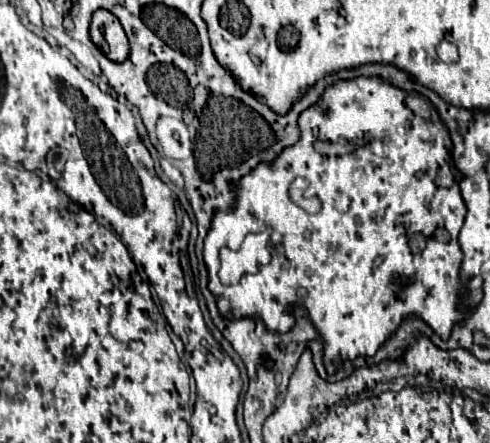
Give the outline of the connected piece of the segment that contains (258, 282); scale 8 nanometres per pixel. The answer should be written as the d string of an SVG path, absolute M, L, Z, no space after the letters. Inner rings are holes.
M358 77L328 87L322 95L322 103L300 115L300 141L282 151L272 167L260 163L250 175L238 181L236 207L232 213L216 213L204 239L210 291L226 295L230 307L234 307L234 315L262 315L262 321L272 331L288 331L294 325L288 305L306 307L314 327L318 327L326 339L326 367L330 367L330 373L334 373L344 359L354 359L358 355L372 357L398 329L402 315L410 315L410 311L426 319L442 339L450 337L456 321L470 315L460 307L464 299L460 295L462 251L458 247L458 231L464 223L466 205L458 189L460 175L450 157L452 141L436 113L429 120L418 117L404 105L404 99L404 91L380 77ZM300 175L310 183L306 197L320 199L322 207L318 213L307 213L290 199L289 186L292 179ZM262 227L272 229L268 241L272 261L260 265L260 271L254 275L242 275L236 285L218 283L220 249L240 247L248 233L260 233ZM436 229L444 229L450 235L448 243L434 239ZM412 235L426 237L424 245L412 243Z

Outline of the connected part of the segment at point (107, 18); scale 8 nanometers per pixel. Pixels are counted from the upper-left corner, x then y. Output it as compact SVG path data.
M98 9L98 11L92 15L90 37L92 37L92 43L94 43L110 61L122 63L122 61L128 57L128 53L130 53L126 33L124 33L122 25L118 23L118 19L116 19L114 15L110 15L110 11Z

